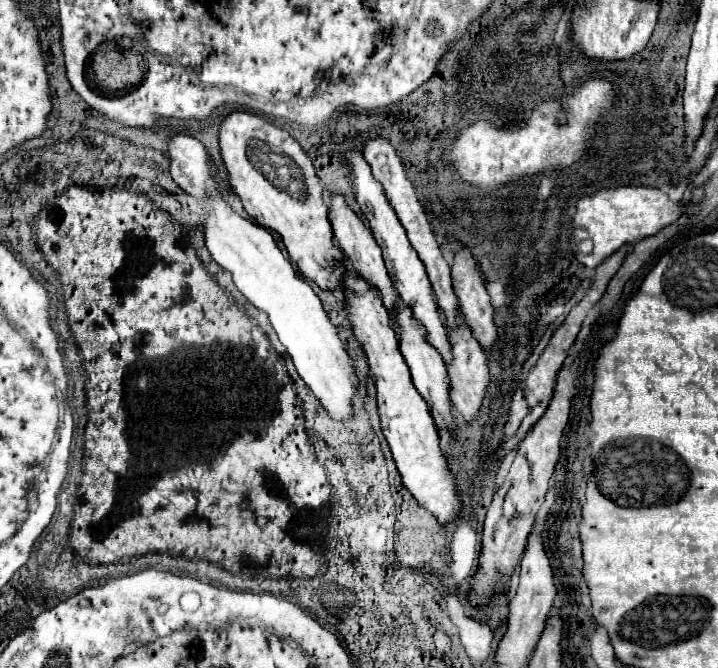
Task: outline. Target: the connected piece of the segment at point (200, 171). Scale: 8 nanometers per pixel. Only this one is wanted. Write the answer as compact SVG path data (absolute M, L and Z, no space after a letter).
M172 134L166 144L166 158L170 162L172 180L190 196L204 200L208 180L212 178L206 148L188 134Z

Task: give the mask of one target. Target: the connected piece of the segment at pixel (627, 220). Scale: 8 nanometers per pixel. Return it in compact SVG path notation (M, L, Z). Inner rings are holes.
M620 186L600 190L592 196L584 196L576 202L576 214L572 216L572 238L570 246L574 248L580 240L590 238L594 242L594 250L586 256L576 256L584 266L596 268L606 256L616 252L622 244L634 244L644 236L656 234L660 228L668 226L682 214L680 202L668 200L668 196L658 188L646 186Z

